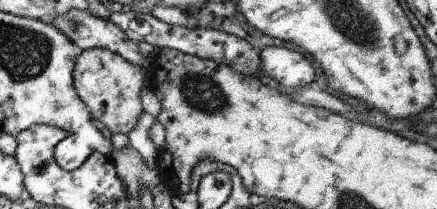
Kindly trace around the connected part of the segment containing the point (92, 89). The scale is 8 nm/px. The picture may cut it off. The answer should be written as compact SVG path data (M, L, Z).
M105 48L81 50L75 62L75 90L89 107L95 120L103 122L111 135L117 132L129 134L138 126L139 116L143 116L145 109L145 105L141 103L145 78L149 78L146 68L141 68Z

